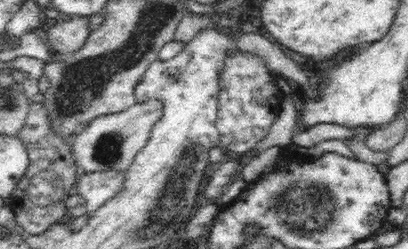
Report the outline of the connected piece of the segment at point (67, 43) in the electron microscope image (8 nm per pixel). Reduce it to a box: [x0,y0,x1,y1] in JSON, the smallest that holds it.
[44,16,91,56]

